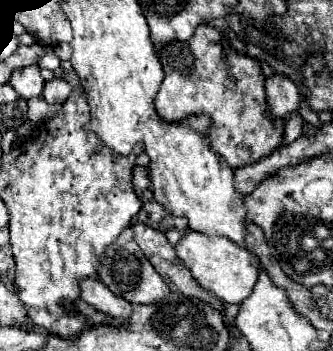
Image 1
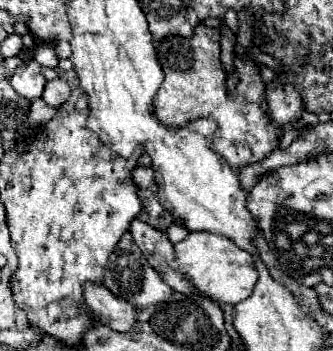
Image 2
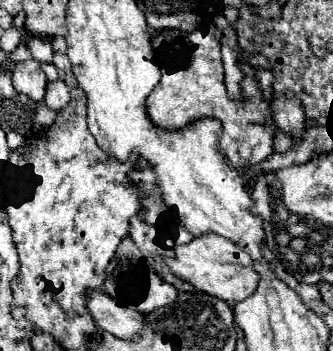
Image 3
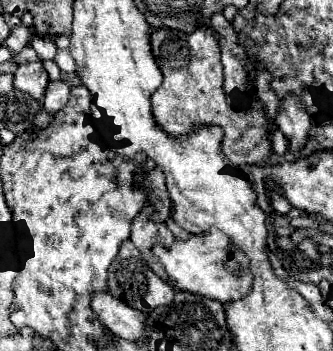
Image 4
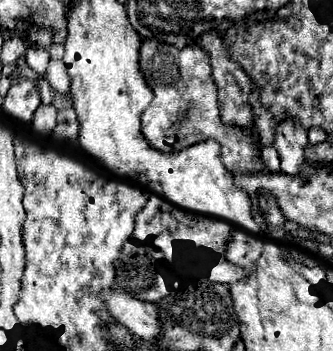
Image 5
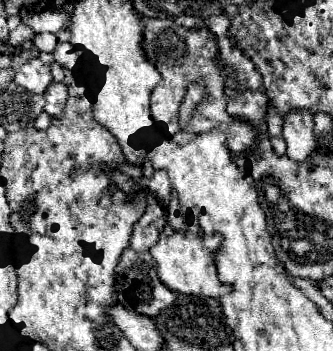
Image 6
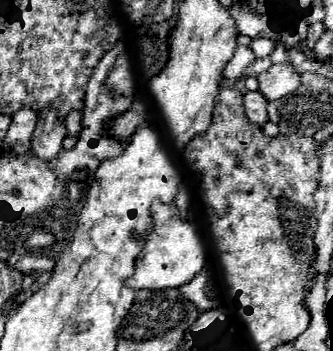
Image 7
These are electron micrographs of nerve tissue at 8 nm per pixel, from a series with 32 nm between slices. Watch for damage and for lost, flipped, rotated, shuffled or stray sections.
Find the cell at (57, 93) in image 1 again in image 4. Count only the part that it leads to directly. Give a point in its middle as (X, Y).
(57, 96)

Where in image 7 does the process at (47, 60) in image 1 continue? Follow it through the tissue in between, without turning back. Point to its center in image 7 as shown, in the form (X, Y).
(263, 47)

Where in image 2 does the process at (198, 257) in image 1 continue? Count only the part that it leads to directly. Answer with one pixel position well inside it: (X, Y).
(219, 268)

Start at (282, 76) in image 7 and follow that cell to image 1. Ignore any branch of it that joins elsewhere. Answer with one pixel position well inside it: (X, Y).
(27, 82)

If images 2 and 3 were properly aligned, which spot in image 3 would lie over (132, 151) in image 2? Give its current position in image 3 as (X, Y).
(126, 154)

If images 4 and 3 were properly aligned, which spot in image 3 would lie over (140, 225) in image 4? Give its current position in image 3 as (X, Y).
(139, 225)

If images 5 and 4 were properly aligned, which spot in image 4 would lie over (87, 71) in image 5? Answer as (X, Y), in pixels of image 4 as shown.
(95, 54)

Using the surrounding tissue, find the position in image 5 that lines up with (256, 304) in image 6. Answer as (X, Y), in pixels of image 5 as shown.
(262, 290)

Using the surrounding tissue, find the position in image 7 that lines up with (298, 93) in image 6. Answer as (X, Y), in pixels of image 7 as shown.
(52, 87)

